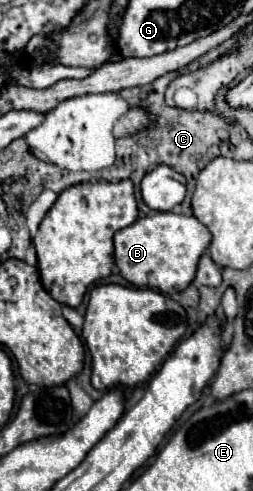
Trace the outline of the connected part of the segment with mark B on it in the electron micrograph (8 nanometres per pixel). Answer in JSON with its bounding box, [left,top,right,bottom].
[116,212,210,294]

